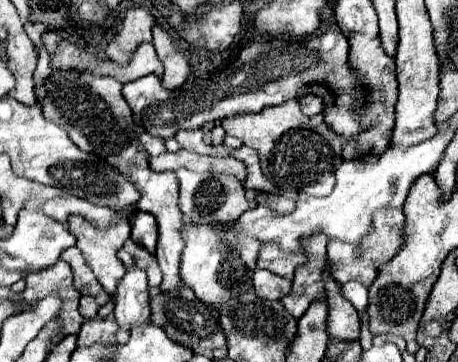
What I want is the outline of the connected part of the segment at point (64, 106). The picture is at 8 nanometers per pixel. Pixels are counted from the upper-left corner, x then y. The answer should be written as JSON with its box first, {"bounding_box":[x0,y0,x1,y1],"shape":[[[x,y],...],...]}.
{"bounding_box":[35,69,183,291],"shape":[[[55,69],[41,87],[35,89],[37,101],[43,109],[43,115],[63,127],[71,141],[85,153],[95,153],[109,165],[113,165],[121,175],[127,175],[135,189],[141,193],[137,201],[139,211],[147,211],[157,219],[159,241],[157,241],[157,261],[163,271],[161,291],[171,291],[181,287],[183,281],[179,277],[179,255],[183,251],[183,239],[179,229],[183,225],[181,209],[177,205],[179,185],[173,171],[155,173],[149,169],[147,157],[149,153],[141,147],[139,135],[141,127],[137,127],[131,119],[131,109],[121,95],[121,83],[115,77],[97,77],[87,71],[61,71]]]}

